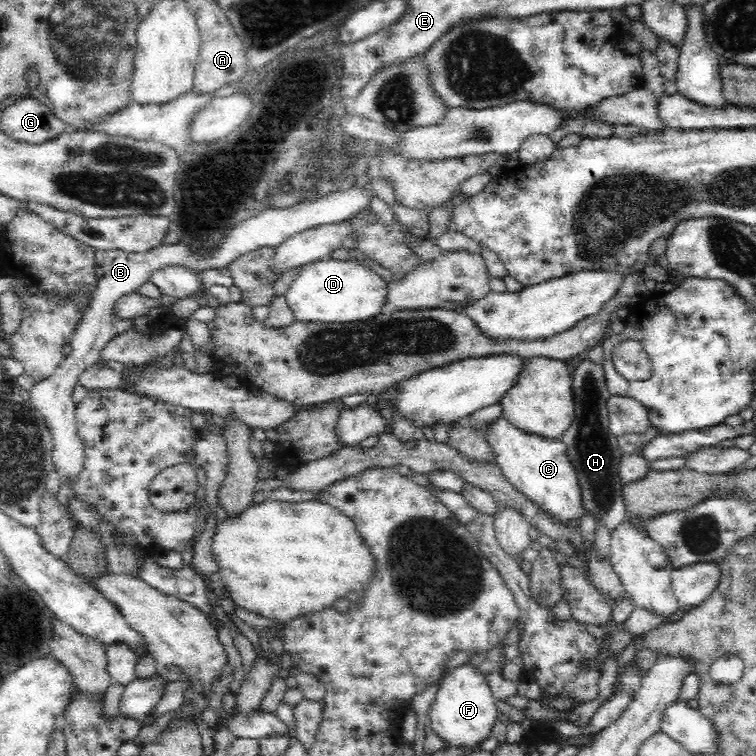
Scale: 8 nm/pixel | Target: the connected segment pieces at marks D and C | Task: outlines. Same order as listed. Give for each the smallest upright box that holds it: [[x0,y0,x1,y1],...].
[[286,257,385,323],[486,416,586,527]]

